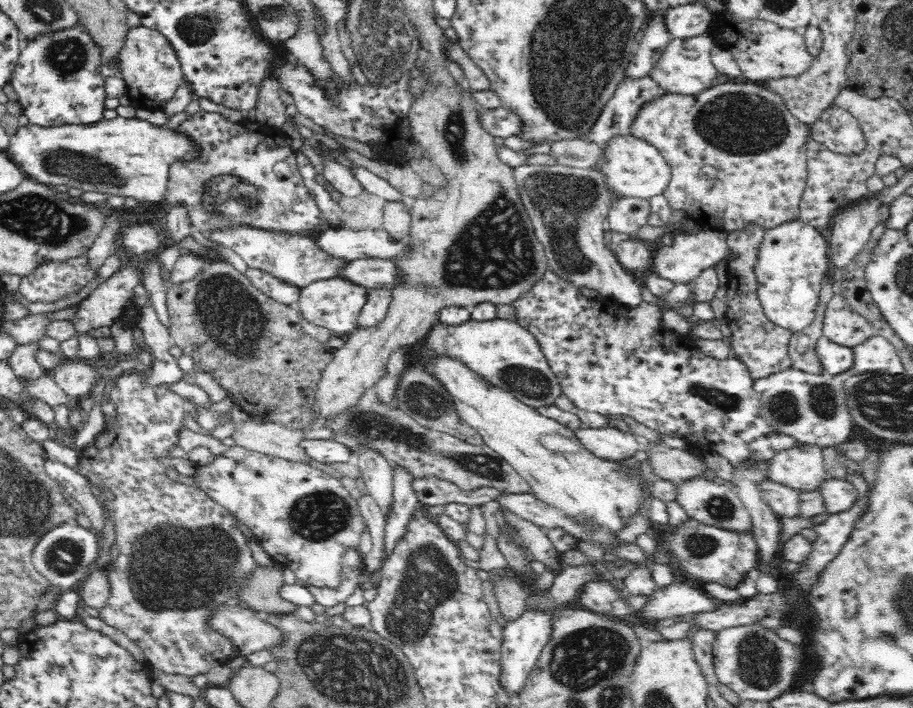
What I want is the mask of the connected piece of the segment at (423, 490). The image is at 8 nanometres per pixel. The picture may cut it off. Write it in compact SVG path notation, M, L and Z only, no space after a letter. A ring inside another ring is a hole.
M426 475L414 479L414 492L420 504L425 506L444 506L451 502L457 502L471 507L495 500L500 490L490 487L464 489L458 487L456 483L436 475Z

